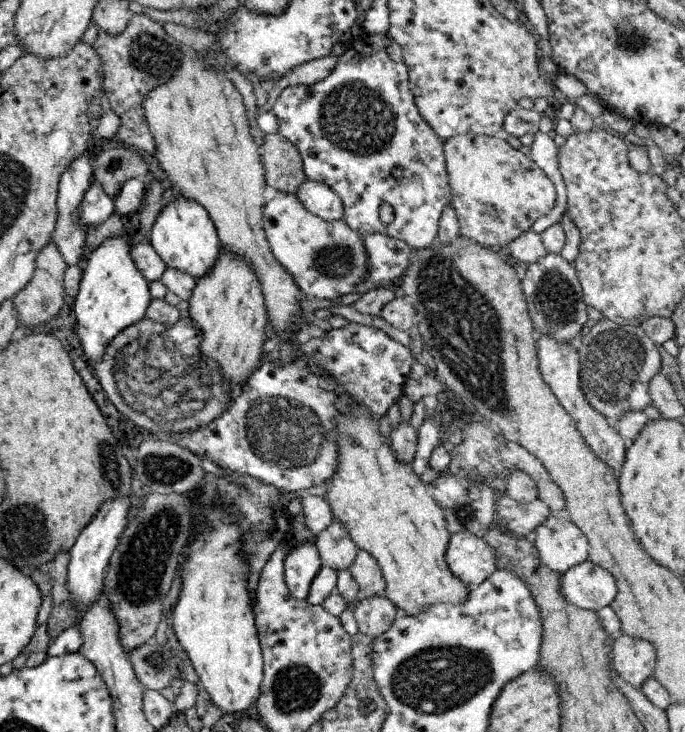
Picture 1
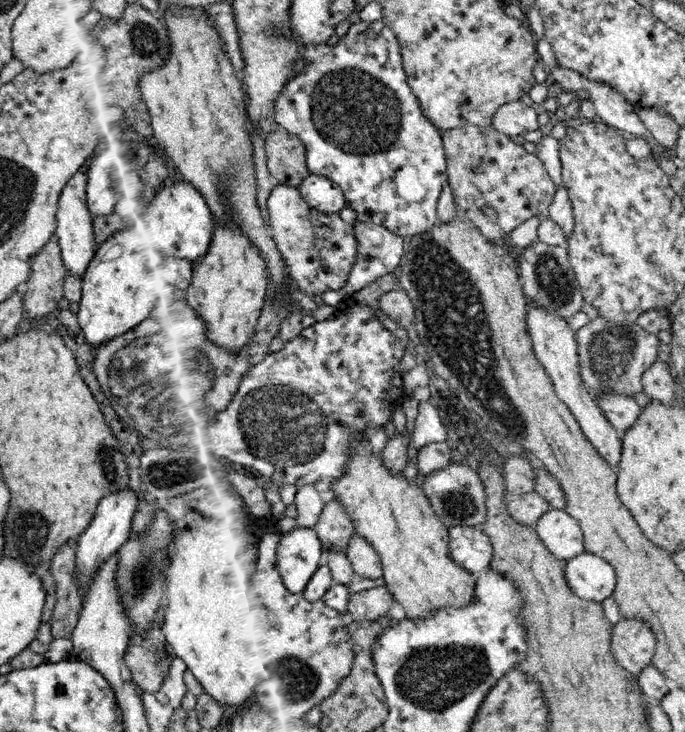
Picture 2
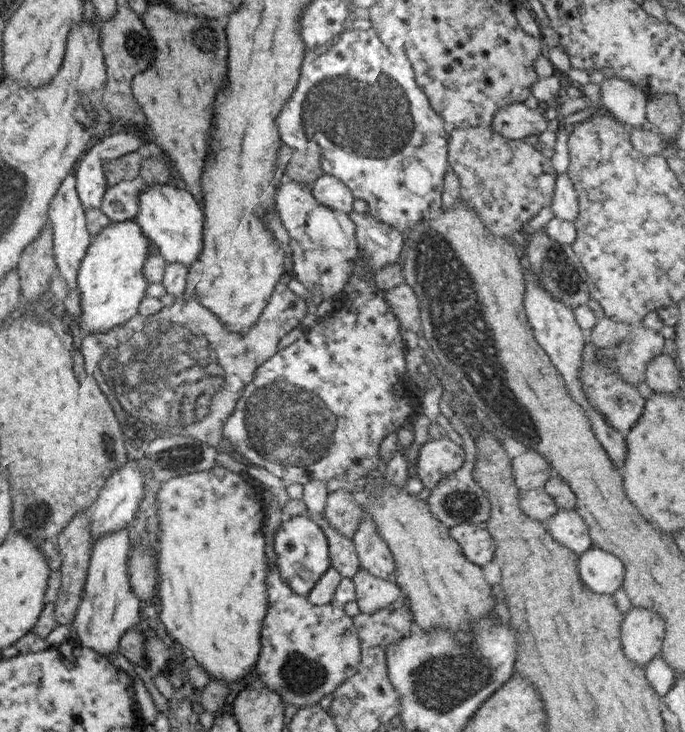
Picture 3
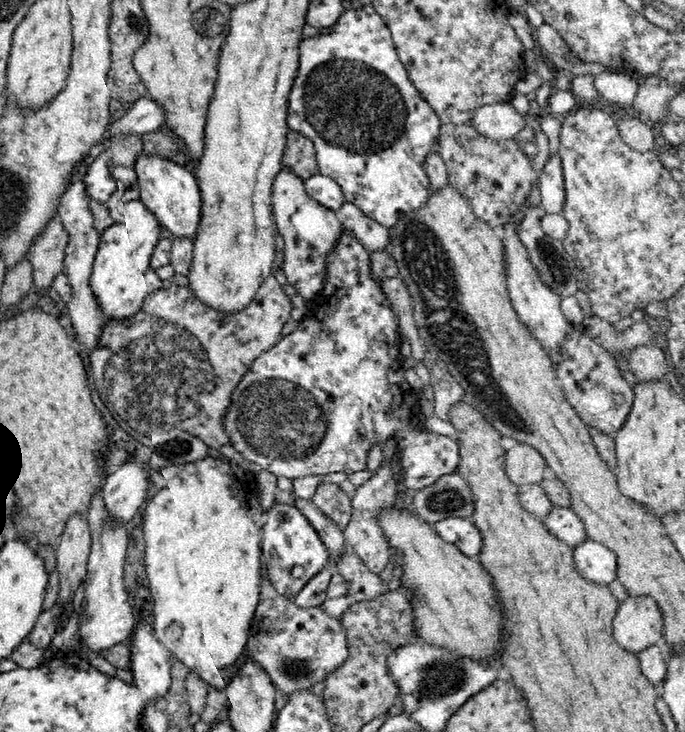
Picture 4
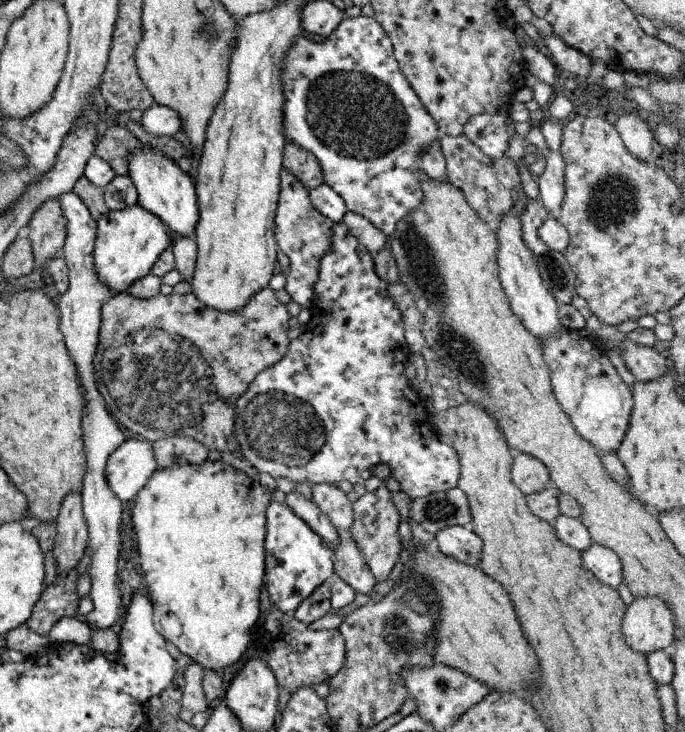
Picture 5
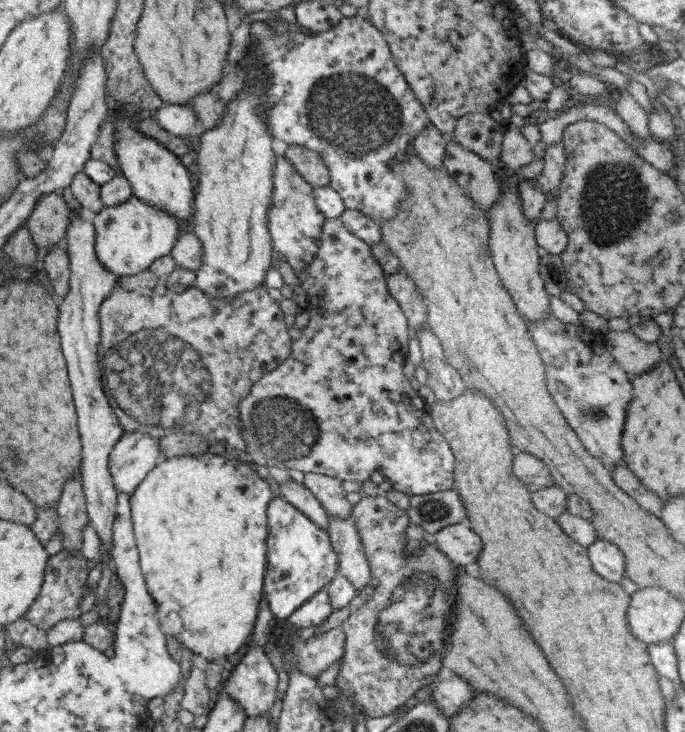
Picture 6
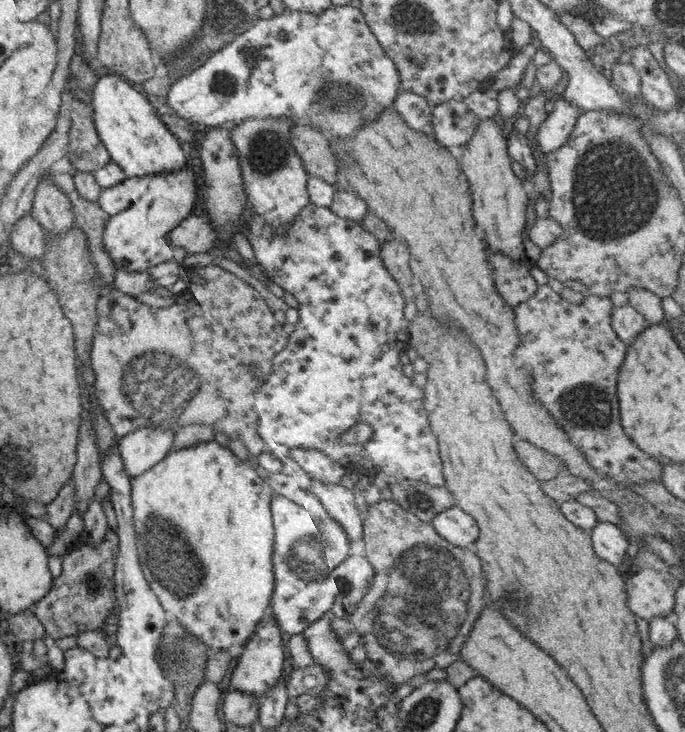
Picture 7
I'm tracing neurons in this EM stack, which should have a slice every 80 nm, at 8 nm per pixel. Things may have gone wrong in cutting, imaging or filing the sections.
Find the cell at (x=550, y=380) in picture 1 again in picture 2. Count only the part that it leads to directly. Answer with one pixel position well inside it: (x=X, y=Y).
(x=555, y=346)

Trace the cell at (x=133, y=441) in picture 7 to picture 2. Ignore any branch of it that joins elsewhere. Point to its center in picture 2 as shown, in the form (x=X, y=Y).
(x=109, y=528)

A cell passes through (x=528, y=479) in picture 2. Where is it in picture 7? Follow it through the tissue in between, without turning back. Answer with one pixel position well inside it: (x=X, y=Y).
(x=546, y=466)

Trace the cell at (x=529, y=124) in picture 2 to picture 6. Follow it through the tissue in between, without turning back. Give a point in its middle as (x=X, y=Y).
(x=478, y=133)

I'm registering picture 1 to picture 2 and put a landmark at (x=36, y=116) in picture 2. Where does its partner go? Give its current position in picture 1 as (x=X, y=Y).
(x=34, y=110)

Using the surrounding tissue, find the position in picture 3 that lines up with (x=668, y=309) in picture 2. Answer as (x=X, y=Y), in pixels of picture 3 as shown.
(x=676, y=309)

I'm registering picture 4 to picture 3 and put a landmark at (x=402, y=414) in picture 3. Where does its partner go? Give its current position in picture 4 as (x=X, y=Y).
(x=393, y=410)

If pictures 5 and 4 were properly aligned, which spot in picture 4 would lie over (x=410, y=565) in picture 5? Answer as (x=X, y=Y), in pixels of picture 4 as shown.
(x=407, y=555)

